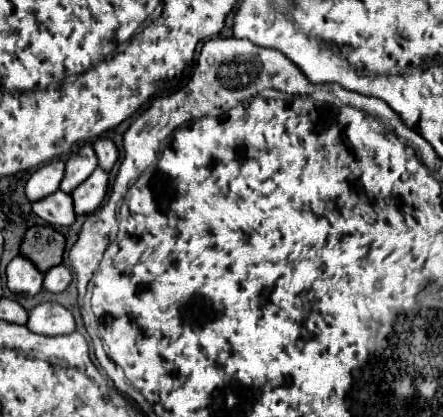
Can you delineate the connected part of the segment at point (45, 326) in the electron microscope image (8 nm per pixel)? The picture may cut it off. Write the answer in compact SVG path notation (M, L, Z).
M47 302L47 304L35 306L29 312L27 328L35 334L59 336L59 334L75 332L75 320L73 320L73 314L67 308L63 308L61 304Z

